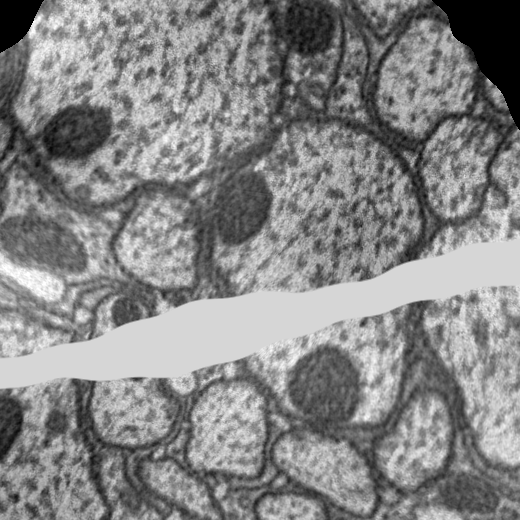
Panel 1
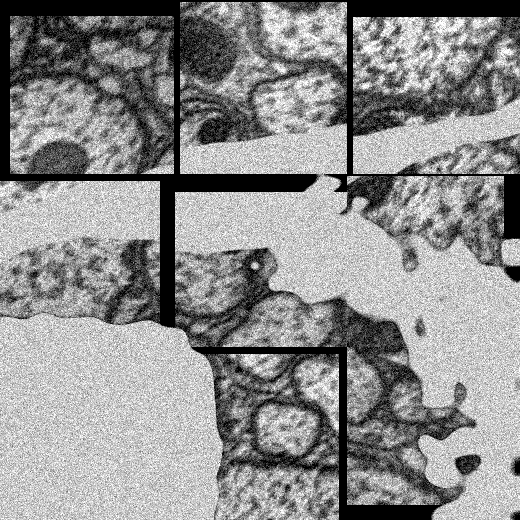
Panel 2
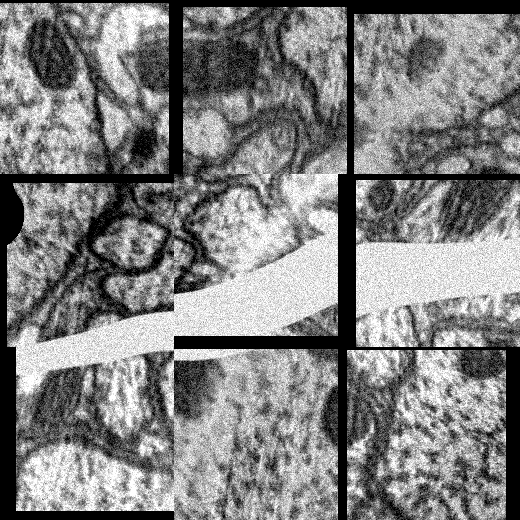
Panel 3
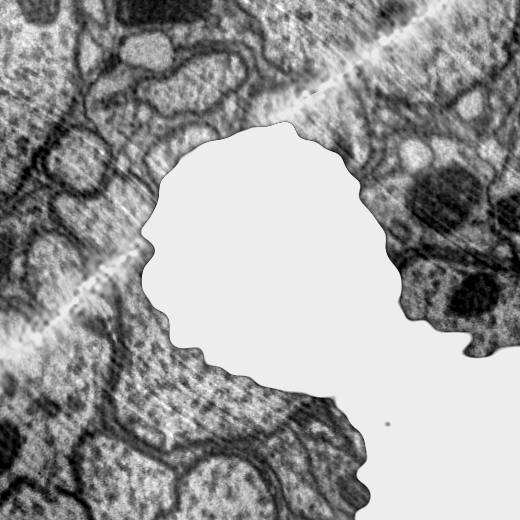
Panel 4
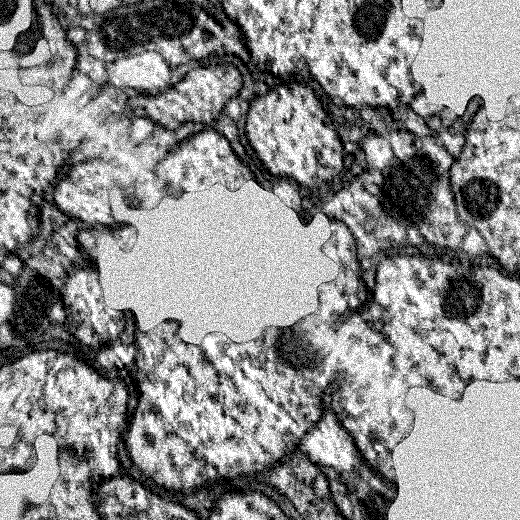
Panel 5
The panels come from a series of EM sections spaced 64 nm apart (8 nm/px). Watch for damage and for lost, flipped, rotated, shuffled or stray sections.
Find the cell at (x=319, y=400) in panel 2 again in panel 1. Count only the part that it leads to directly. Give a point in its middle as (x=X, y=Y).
(x=337, y=472)

